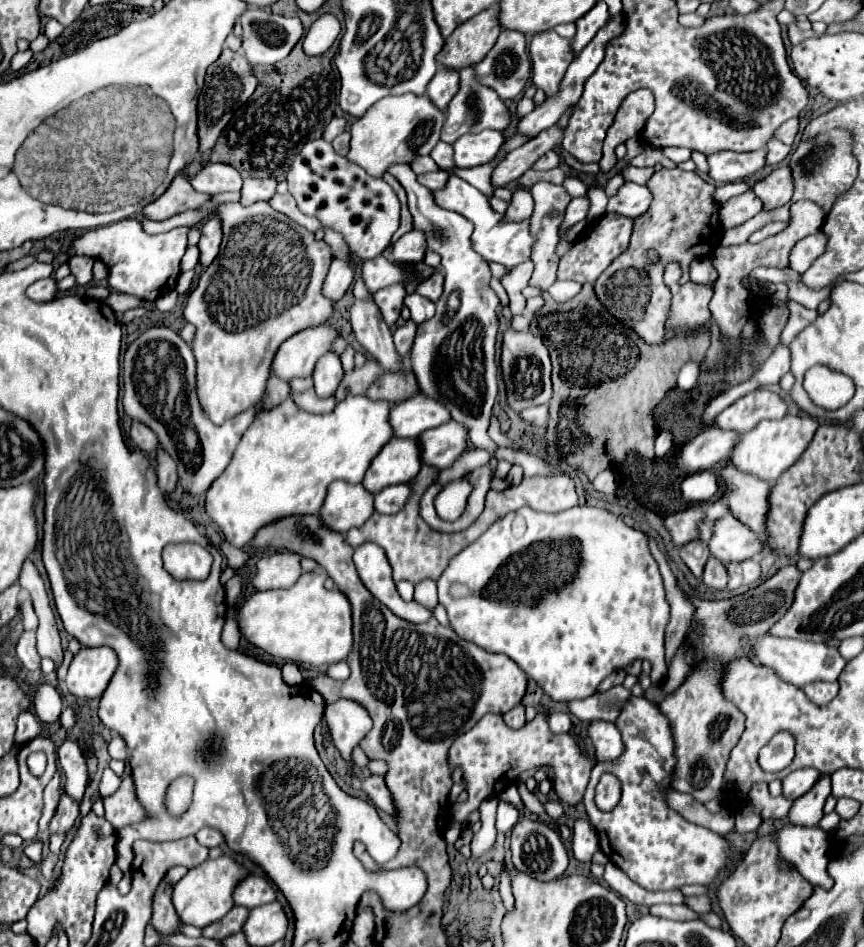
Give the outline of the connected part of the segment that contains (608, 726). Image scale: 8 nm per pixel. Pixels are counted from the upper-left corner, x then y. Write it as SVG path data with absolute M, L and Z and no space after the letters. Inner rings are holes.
M591 720L587 724L587 736L593 742L595 758L599 762L613 762L621 752L625 752L625 746L621 744L621 734L613 722L605 720Z

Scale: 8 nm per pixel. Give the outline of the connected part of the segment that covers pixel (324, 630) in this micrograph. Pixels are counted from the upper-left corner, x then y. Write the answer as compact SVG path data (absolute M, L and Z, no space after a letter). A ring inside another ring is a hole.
M303 572L287 590L253 592L241 604L233 606L241 636L279 660L309 666L329 666L345 660L353 646L351 604L337 588L327 590L323 586L325 580L327 574L323 572Z

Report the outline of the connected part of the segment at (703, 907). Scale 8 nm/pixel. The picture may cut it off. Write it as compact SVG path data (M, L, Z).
M687 896L683 904L695 912L711 912L711 902L707 896Z

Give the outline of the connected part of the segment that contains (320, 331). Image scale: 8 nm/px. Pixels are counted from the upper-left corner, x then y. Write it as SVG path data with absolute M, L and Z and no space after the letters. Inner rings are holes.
M315 326L293 334L279 346L271 374L287 382L297 376L311 376L315 362L331 350L335 338L337 330L331 326Z

